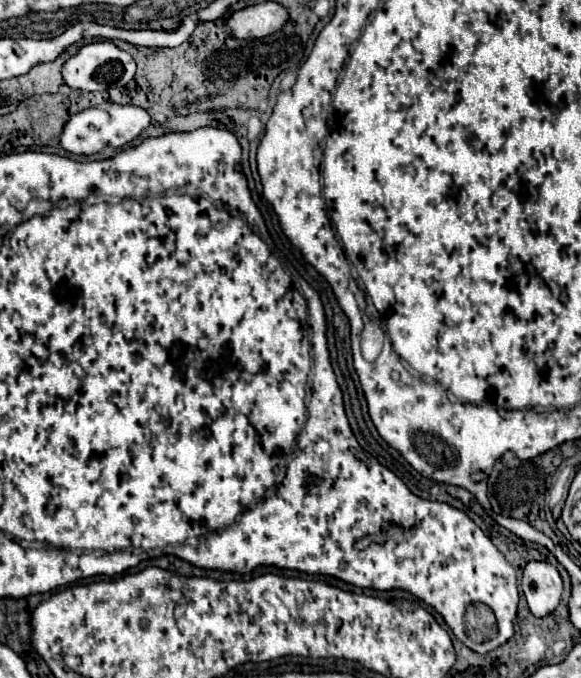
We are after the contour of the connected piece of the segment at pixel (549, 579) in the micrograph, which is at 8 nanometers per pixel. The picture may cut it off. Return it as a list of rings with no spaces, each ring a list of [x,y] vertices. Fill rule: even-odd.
[[[530,561],[524,569],[522,591],[534,617],[546,617],[554,613],[562,599],[562,577],[550,563]]]

